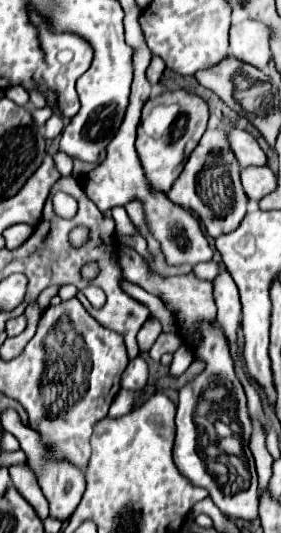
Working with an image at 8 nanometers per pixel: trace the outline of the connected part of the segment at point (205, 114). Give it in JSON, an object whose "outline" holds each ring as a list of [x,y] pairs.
{"outline":[[[173,90],[173,92],[163,92],[157,98],[151,98],[151,102],[155,104],[177,104],[179,106],[179,114],[177,118],[171,122],[171,126],[157,138],[145,134],[143,126],[139,126],[137,132],[137,152],[145,170],[145,176],[149,180],[149,184],[159,190],[159,192],[169,192],[169,188],[173,186],[173,182],[177,180],[177,176],[181,174],[189,154],[193,152],[193,148],[199,144],[205,128],[207,128],[207,118],[209,118],[209,110],[205,100],[201,100],[195,94],[189,94],[187,90]]]}

